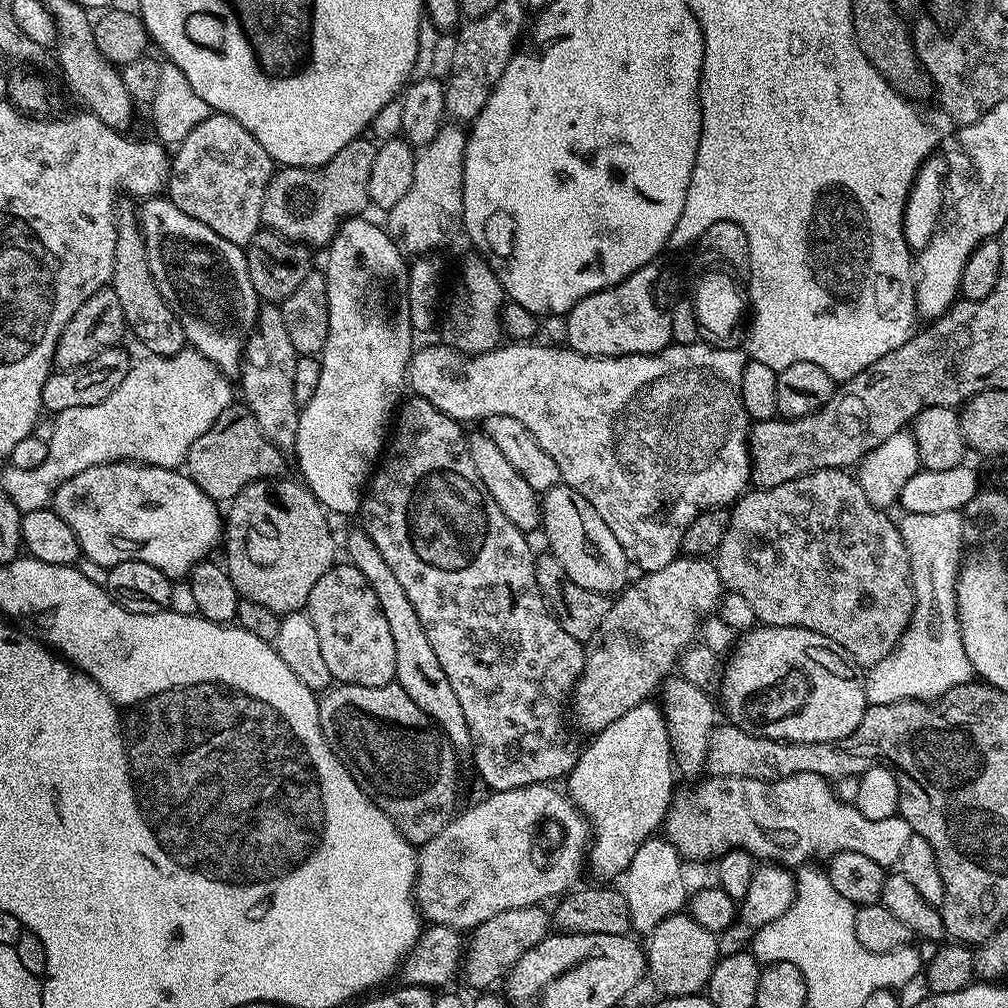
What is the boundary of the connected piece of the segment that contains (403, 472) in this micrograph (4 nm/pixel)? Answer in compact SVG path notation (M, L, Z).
M412 394L399 405L394 416L394 427L390 432L390 439L386 444L386 451L367 485L366 491L360 501L359 519L362 518L362 527L370 534L374 546L378 546L378 554L386 558L390 570L398 577L402 590L406 590L406 598L410 598L414 610L418 613L418 622L422 622L422 630L426 630L426 638L430 638L430 646L442 665L442 674L450 681L454 694L458 694L458 702L462 705L462 715L466 718L466 726L470 730L470 753L476 763L476 772L484 779L484 784L492 792L505 792L531 784L546 784L556 782L556 779L567 777L574 770L582 751L581 741L576 741L568 733L564 725L564 716L560 711L566 708L570 697L580 681L584 672L585 645L579 640L570 638L566 630L562 630L559 620L552 615L548 603L542 598L536 581L536 556L528 545L529 537L520 532L498 510L498 502L490 498L490 490L478 478L478 470L474 470L474 462L470 459L468 449L468 436L463 432L461 421L451 420L438 406L426 402L426 398Z

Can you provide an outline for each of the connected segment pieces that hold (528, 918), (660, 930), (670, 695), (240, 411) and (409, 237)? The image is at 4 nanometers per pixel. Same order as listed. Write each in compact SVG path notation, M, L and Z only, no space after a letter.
M543 907L515 908L502 910L502 914L494 914L477 928L471 929L466 940L466 963L462 968L462 976L476 990L488 990L496 979L507 977L508 972L526 954L526 950L534 950L538 942L542 942L550 934L550 916Z
M677 914L658 922L658 926L646 940L646 976L654 987L665 996L695 996L703 993L708 986L708 979L720 956L720 945L717 933L706 930L706 926L698 926L698 922L690 914Z
M679 674L669 675L660 687L662 711L667 724L672 757L677 773L689 780L699 779L707 769L709 736L720 722L717 703L705 689L694 686Z
M233 402L218 418L214 426L190 446L186 474L211 500L227 502L238 495L250 482L279 477L284 468L285 453L267 440L255 421L254 414L243 402Z
M447 123L440 128L438 134L432 141L417 153L413 181L410 187L402 194L402 199L387 211L388 224L386 230L393 239L398 240L400 246L413 255L428 254L428 252L438 247L442 242L446 241L448 236L452 235L456 230L459 231L463 223L464 207L462 206L462 178L464 177L464 158L465 158L465 142L467 133L455 123Z

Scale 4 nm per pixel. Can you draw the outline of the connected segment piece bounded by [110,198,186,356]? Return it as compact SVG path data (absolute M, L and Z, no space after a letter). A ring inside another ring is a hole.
M120 198L116 201L116 241L114 242L114 270L110 287L118 294L122 305L125 325L140 339L145 353L154 356L173 356L186 346L182 322L170 310L150 274L150 262L146 254L146 242L140 233L138 208L131 199Z

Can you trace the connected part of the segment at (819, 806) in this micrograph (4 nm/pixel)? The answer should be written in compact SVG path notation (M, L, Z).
M798 774L781 780L709 775L691 786L693 788L689 792L677 791L673 795L672 804L664 815L662 825L663 835L685 861L708 860L711 856L719 858L735 848L746 850L757 861L775 862L783 866L816 862L819 861L819 856L831 858L839 852L857 852L877 858L899 858L906 842L910 842L914 834L907 819L899 814L871 820L856 809L855 803L843 804L832 789L835 787L818 774Z

